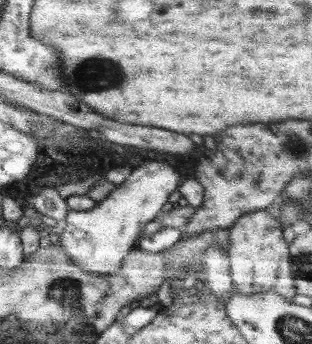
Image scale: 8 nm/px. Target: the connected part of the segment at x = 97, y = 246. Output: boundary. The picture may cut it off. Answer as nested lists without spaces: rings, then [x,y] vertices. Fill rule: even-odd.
[[[146,161],[131,171],[129,177],[117,185],[110,197],[99,202],[92,210],[70,210],[67,215],[67,227],[62,235],[61,248],[68,251],[72,259],[92,271],[94,275],[116,274],[134,245],[144,226],[158,217],[168,195],[178,187],[180,175],[166,163]]]

